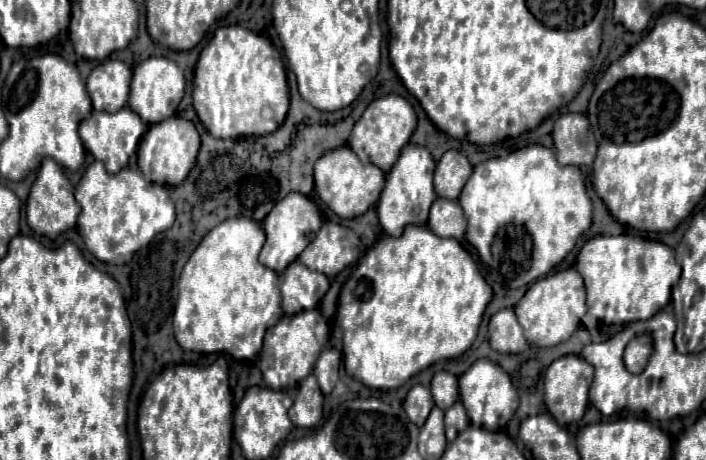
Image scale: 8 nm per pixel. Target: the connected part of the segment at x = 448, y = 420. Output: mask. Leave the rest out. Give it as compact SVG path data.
M457 400L455 406L451 406L449 410L445 410L444 414L445 435L448 442L452 442L458 435L469 426L469 418L467 412L463 408L463 404Z

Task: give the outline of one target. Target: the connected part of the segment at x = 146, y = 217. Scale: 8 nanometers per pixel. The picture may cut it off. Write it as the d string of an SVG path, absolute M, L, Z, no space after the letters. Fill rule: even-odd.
M93 162L75 188L75 200L81 204L77 230L87 250L107 264L127 264L139 248L147 246L155 234L169 230L175 222L175 206L169 192L159 184L147 184L143 174L131 168L109 174L103 162Z

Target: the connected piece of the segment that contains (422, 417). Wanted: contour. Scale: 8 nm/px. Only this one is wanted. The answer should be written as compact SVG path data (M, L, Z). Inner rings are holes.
M415 384L405 402L403 402L403 408L407 412L407 416L411 418L411 422L415 422L417 426L423 426L431 408L433 408L433 398L431 398L431 390L423 384Z

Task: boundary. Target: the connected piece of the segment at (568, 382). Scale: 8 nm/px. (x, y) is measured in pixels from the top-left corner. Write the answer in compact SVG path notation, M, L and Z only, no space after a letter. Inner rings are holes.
M561 356L547 368L544 380L544 402L551 416L561 426L579 422L583 418L591 382L593 382L593 366L587 360L583 360L581 356Z

